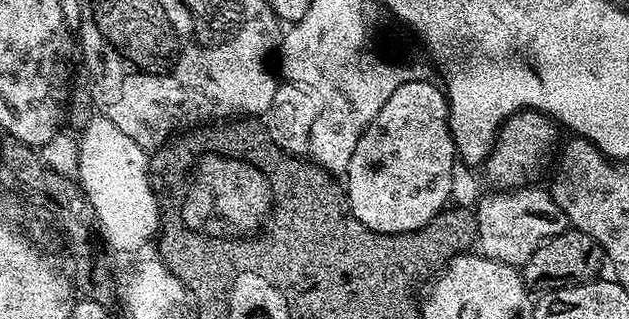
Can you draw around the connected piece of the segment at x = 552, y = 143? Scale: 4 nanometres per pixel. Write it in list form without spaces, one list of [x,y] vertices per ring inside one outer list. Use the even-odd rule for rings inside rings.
[[[531,109],[515,112],[505,120],[483,164],[483,170],[486,170],[488,178],[495,184],[494,187],[514,190],[532,183],[532,179],[554,157],[559,144],[557,131],[558,125],[551,117]]]

